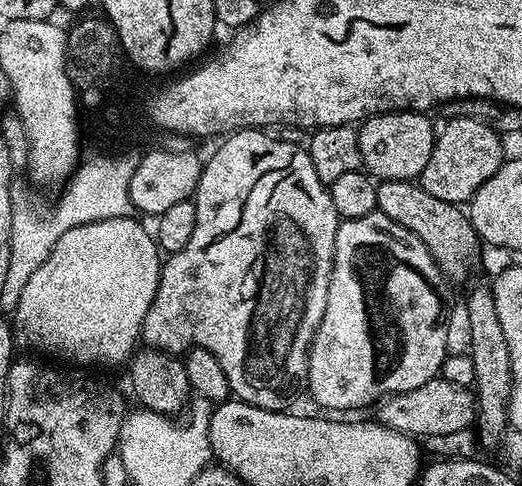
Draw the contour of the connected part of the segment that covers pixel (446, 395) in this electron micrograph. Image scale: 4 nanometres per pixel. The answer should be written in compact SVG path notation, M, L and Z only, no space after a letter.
M436 378L417 386L417 390L386 397L374 405L374 419L387 428L396 428L406 436L451 436L462 428L471 428L475 422L475 397L471 388L462 388L453 382Z

